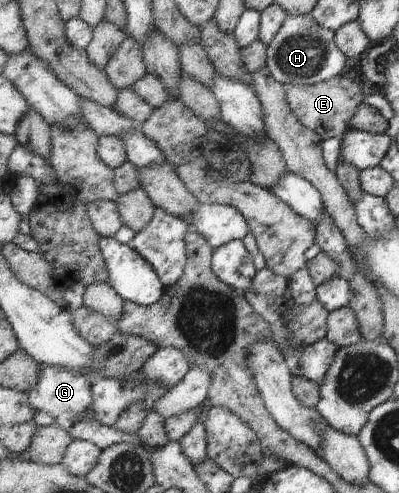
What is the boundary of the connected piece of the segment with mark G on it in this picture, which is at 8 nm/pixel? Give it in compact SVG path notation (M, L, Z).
M39 364L39 379L26 391L29 405L34 411L33 422L37 426L62 427L73 440L93 442L100 450L109 446L130 443L141 444L138 436L119 431L115 426L104 426L97 421L94 412L91 384L75 370L51 364Z

